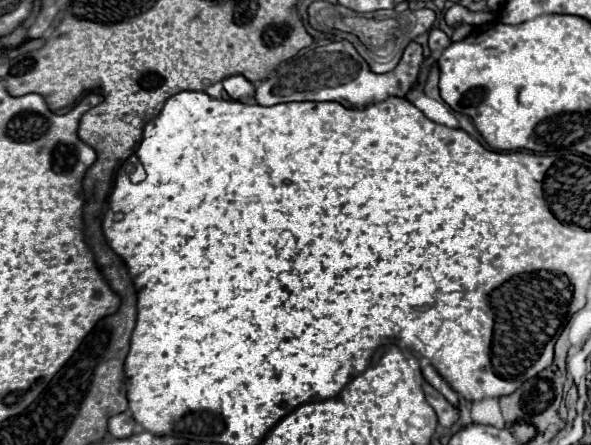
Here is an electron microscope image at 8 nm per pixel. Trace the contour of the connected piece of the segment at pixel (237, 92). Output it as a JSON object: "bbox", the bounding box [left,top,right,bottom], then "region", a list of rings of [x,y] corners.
{"bbox":[222,75,254,103],"region":[[[232,75],[222,81],[224,91],[230,95],[230,99],[240,103],[254,103],[254,85],[246,81],[242,75]]]}

